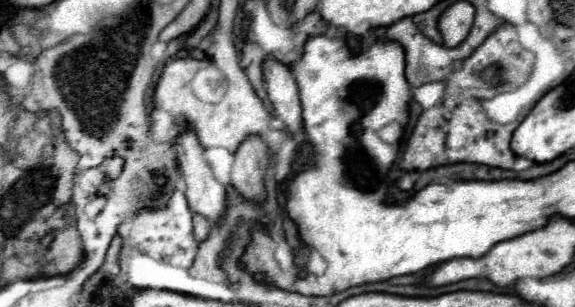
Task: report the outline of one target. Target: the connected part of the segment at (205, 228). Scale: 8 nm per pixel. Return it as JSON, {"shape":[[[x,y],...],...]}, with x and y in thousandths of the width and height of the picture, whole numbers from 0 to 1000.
{"shape":[[[337,697],[334,704],[334,723],[337,723],[337,762],[341,762],[341,782],[351,788],[362,756],[365,756],[365,723],[358,710],[348,710],[348,697]]]}

